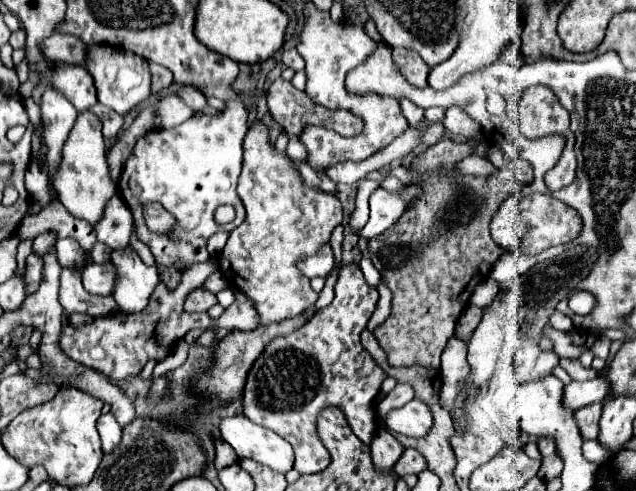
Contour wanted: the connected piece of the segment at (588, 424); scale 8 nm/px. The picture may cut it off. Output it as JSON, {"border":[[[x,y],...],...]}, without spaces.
{"border":[[[591,404],[575,410],[575,418],[579,424],[579,430],[583,432],[583,440],[597,438],[599,436],[599,416],[601,416],[603,404]]]}

